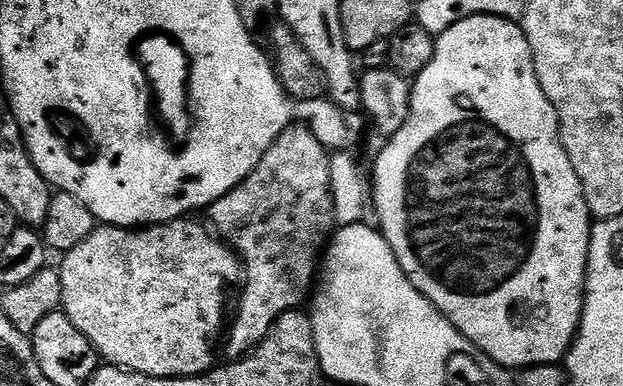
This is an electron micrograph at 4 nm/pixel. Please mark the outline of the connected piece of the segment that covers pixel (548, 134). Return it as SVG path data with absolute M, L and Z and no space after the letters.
M470 16L450 26L445 33L436 36L434 58L430 66L414 78L412 101L406 126L398 130L387 141L388 144L376 156L376 169L370 174L370 200L376 203L376 220L383 232L398 266L406 278L434 307L455 326L472 345L494 362L509 370L519 370L543 364L560 364L576 341L580 319L584 313L584 281L588 278L588 251L592 241L594 217L588 210L588 203L570 166L564 144L560 141L558 114L546 98L534 70L534 58L530 42L523 27L517 21L496 16Z

